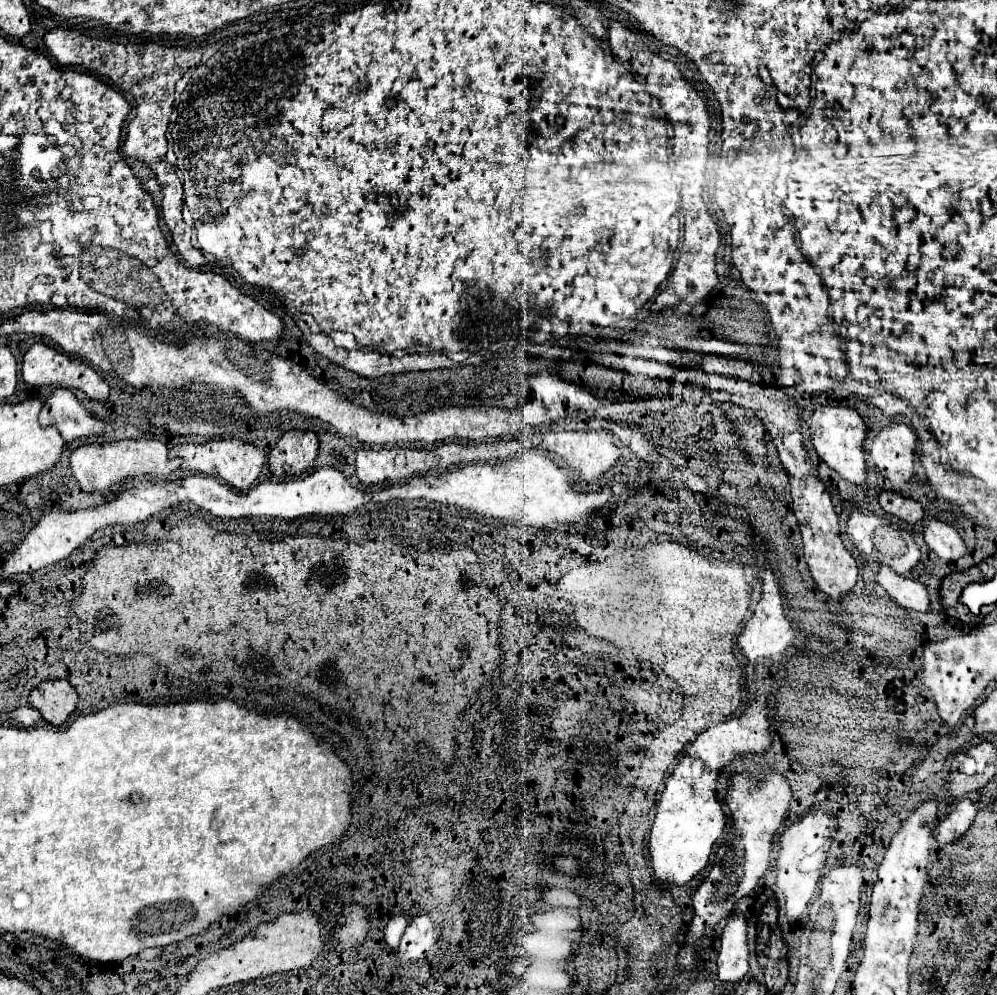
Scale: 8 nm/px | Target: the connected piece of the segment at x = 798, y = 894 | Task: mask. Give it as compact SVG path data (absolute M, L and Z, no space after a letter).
M813 811L813 813L809 813L809 823L805 823L805 829L789 831L789 845L779 845L777 861L779 861L779 867L787 875L777 875L775 887L785 897L785 913L789 917L789 921L797 921L803 915L807 903L811 901L813 891L819 883L819 877L823 875L827 851L831 847L831 841L835 837L837 829L839 829L839 825L837 825L837 817L833 813Z

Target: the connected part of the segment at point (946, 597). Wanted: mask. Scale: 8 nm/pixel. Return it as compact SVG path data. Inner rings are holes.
M951 573L947 577L943 577L941 587L939 587L939 599L943 605L943 611L951 617L961 619L963 623L969 623L971 627L977 625L977 621L969 621L973 617L973 613L969 611L967 605L961 603L961 591L967 585L967 573Z

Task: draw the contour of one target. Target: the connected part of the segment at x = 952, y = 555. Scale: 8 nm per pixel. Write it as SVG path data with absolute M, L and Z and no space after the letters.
M929 519L923 529L923 537L929 549L945 561L957 561L965 553L965 543L959 533L941 519Z

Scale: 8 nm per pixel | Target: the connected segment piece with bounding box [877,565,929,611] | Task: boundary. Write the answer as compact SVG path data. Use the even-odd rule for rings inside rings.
M881 565L877 571L877 583L903 607L915 609L915 611L927 611L929 597L923 583L903 577L889 569L887 565Z

